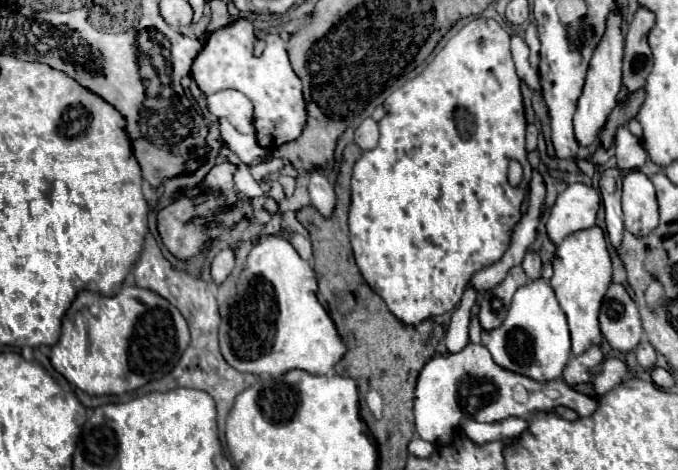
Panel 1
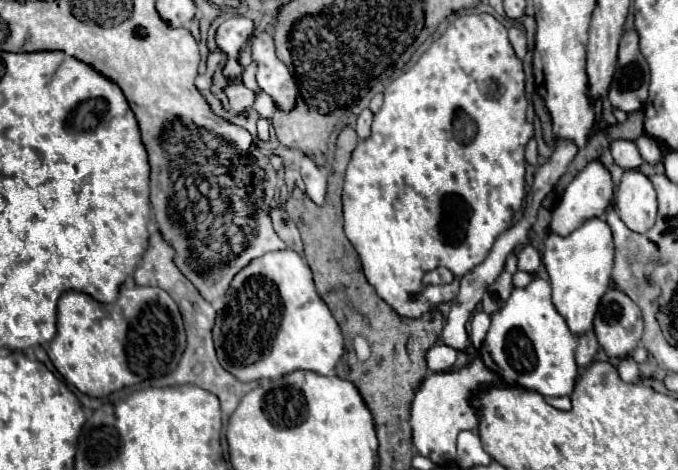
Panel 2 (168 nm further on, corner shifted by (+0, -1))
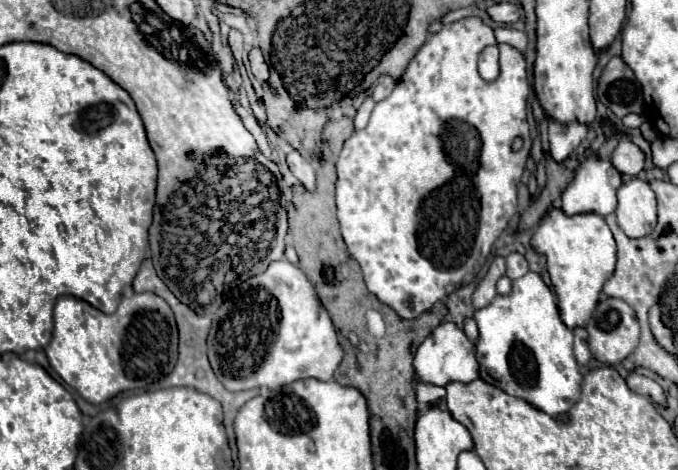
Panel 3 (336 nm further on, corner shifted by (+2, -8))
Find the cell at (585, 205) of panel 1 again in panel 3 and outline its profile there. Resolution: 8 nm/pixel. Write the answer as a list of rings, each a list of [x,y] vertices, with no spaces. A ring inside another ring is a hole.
[[[589,157],[577,167],[575,179],[561,195],[561,211],[569,217],[579,213],[597,213],[605,217],[617,207],[619,187],[619,171],[609,161]]]

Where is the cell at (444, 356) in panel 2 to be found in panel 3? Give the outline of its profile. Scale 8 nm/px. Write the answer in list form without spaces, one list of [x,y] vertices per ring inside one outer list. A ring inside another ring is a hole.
[[[415,381],[415,393],[417,393],[417,401],[421,407],[429,407],[433,403],[443,405],[445,403],[445,387],[433,385],[433,383],[425,383],[425,381]]]

